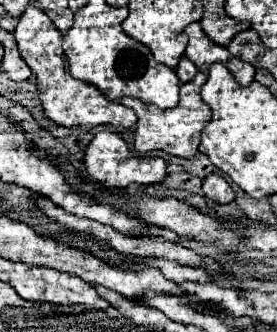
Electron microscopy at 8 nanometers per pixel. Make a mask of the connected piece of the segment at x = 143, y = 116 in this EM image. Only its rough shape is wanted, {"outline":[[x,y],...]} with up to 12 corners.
{"outline":[[206,73],[180,87],[172,109],[140,103],[138,153],[194,157],[210,109]]}

